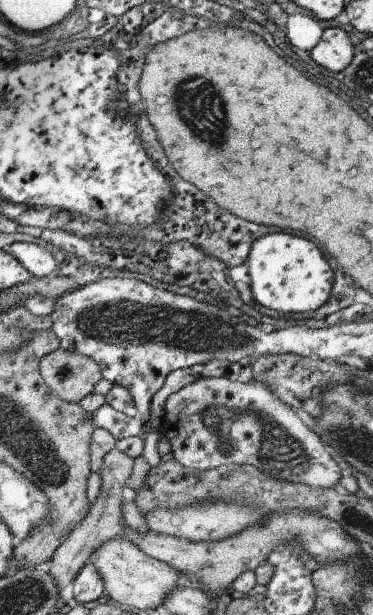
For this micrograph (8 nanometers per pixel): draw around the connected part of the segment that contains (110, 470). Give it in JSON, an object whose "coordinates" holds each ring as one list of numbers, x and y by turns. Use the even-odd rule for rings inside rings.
{"coordinates":[[116,447,103,457,100,469,102,485,95,506,92,505,89,513,85,515,84,521,66,535,50,560,49,574,60,591,73,582,79,571,86,565,85,561,97,547,105,544,109,539,122,536,125,533,127,525,123,521,123,509,117,506,117,502,121,499,121,487,124,481,130,477,133,465,134,458]]}

